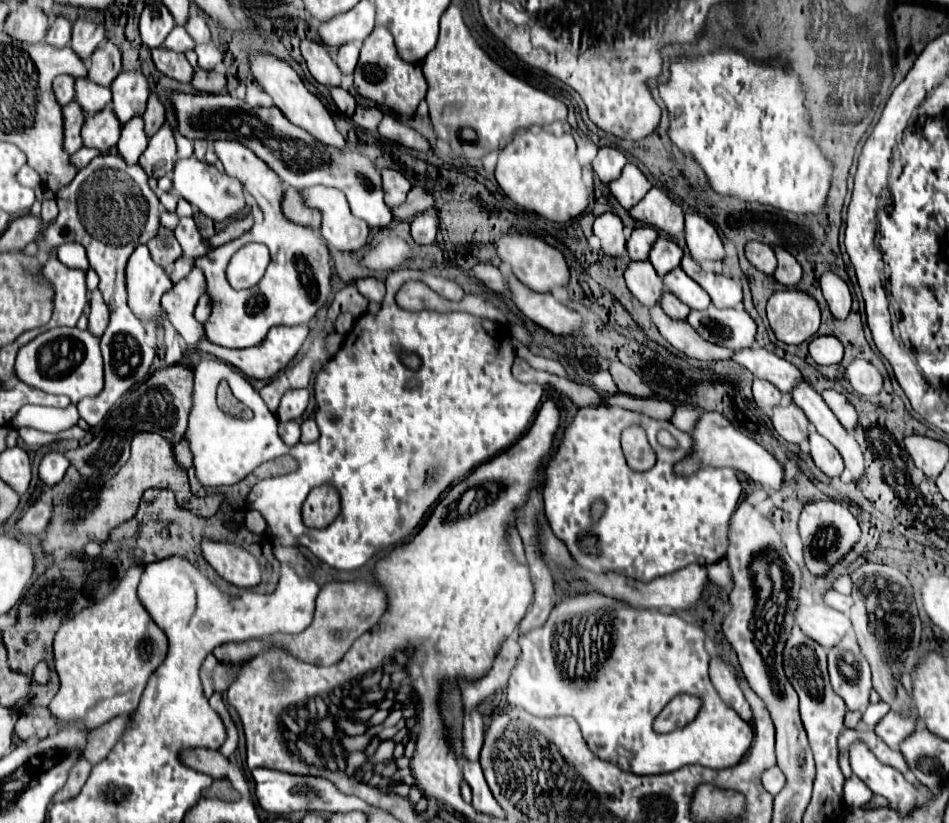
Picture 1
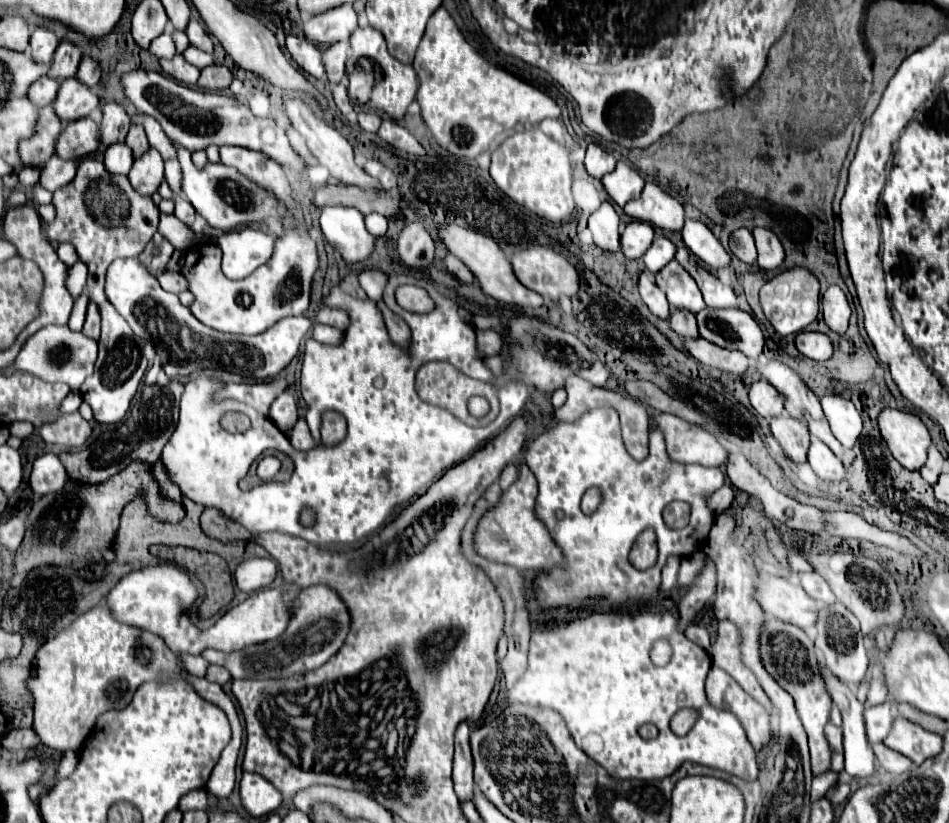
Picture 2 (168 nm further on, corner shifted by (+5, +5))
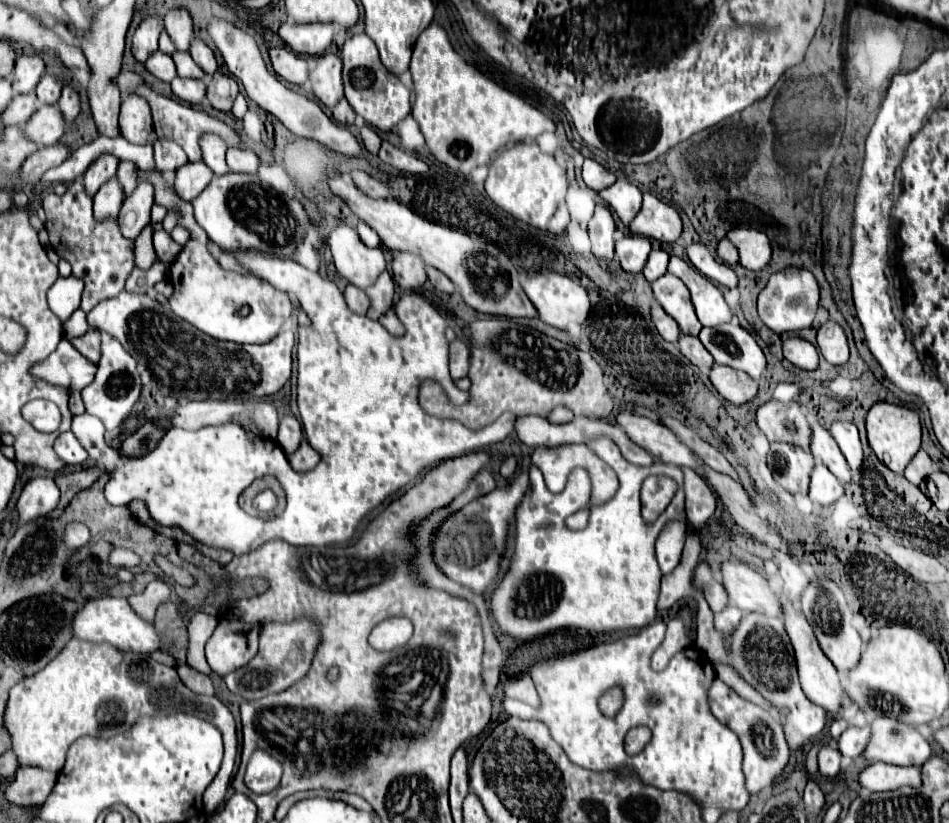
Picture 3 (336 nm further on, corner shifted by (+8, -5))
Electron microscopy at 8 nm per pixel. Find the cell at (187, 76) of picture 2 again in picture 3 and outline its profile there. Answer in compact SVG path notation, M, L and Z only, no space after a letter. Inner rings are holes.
M175 78L171 82L173 94L189 104L201 104L207 92L207 82L205 80L185 80L185 78Z

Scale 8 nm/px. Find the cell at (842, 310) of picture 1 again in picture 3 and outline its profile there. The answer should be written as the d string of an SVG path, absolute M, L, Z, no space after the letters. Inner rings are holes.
M827 322L825 326L821 326L821 330L817 332L817 346L823 358L833 366L841 366L849 360L847 336L843 328L837 326L835 322Z

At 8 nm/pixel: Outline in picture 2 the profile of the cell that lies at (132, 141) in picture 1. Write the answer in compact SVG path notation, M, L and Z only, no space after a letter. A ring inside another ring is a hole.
M116 142L110 144L104 152L104 164L110 172L116 174L128 174L130 166L132 166L134 156L130 154L130 146L126 146L126 142Z

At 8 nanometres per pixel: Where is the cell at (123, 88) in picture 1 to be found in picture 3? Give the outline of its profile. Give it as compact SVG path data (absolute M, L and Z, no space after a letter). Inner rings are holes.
M101 156L89 170L87 174L83 176L83 184L87 188L87 196L95 196L95 192L115 176L117 172L117 164L119 160L115 156Z

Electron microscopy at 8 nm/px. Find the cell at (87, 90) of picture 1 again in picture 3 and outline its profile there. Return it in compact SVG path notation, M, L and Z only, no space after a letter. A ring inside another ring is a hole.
M39 106L35 116L31 116L31 120L27 120L27 124L21 128L23 134L27 134L27 140L35 142L37 146L51 146L65 134L67 124L57 106Z

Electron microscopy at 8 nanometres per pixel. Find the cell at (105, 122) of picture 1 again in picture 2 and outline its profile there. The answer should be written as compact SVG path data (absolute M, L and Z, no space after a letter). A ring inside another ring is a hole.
M80 118L76 122L68 122L66 128L62 130L56 144L56 154L64 160L72 160L96 152L98 146L100 146L98 124L92 118Z

